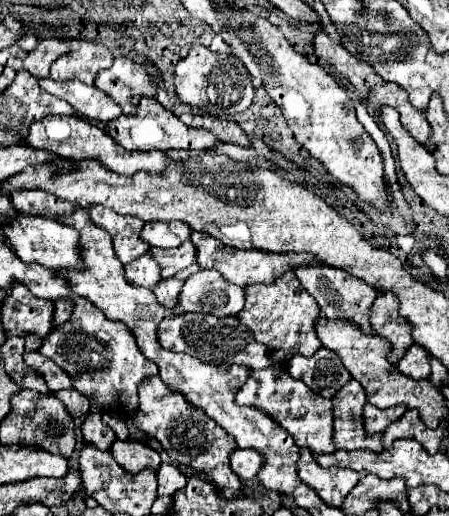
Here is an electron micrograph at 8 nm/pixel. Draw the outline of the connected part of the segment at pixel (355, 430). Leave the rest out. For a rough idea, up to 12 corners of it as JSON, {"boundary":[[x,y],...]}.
{"boundary":[[351,379],[333,397],[335,445],[345,451],[383,451],[381,435],[367,435],[367,397]]}

